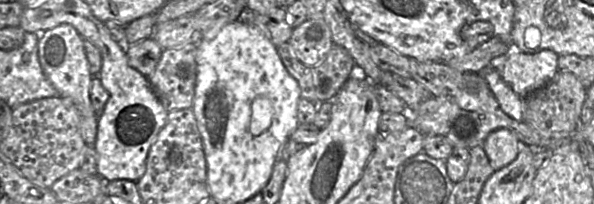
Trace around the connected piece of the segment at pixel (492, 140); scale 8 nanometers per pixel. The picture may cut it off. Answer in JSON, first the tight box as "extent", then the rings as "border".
{"extent":[482,129,520,171],"border":[[[497,129],[488,135],[482,146],[490,165],[497,171],[517,158],[520,145],[513,132],[508,129]]]}

